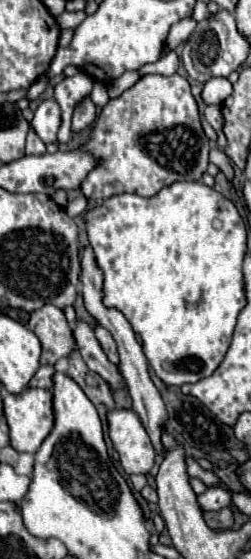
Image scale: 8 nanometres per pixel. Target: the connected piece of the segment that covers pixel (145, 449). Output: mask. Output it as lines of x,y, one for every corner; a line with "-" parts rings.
133,410
109,414
109,436
127,474
147,474
155,464
155,450
139,416

